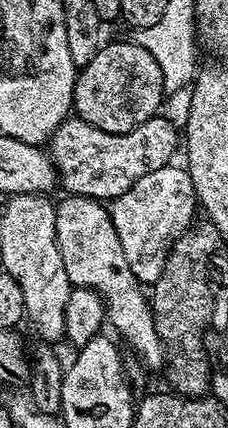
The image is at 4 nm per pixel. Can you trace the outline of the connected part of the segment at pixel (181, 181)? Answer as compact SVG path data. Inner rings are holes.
M169 163L158 167L158 171L150 171L130 187L121 197L111 202L110 212L114 231L118 233L118 243L122 243L122 255L126 255L126 263L130 271L140 281L141 286L151 287L155 285L158 278L164 273L164 262L168 259L168 254L172 248L173 241L181 233L187 233L194 224L192 216L198 213L198 202L194 183L191 182L191 176L187 168L176 166L176 163Z

